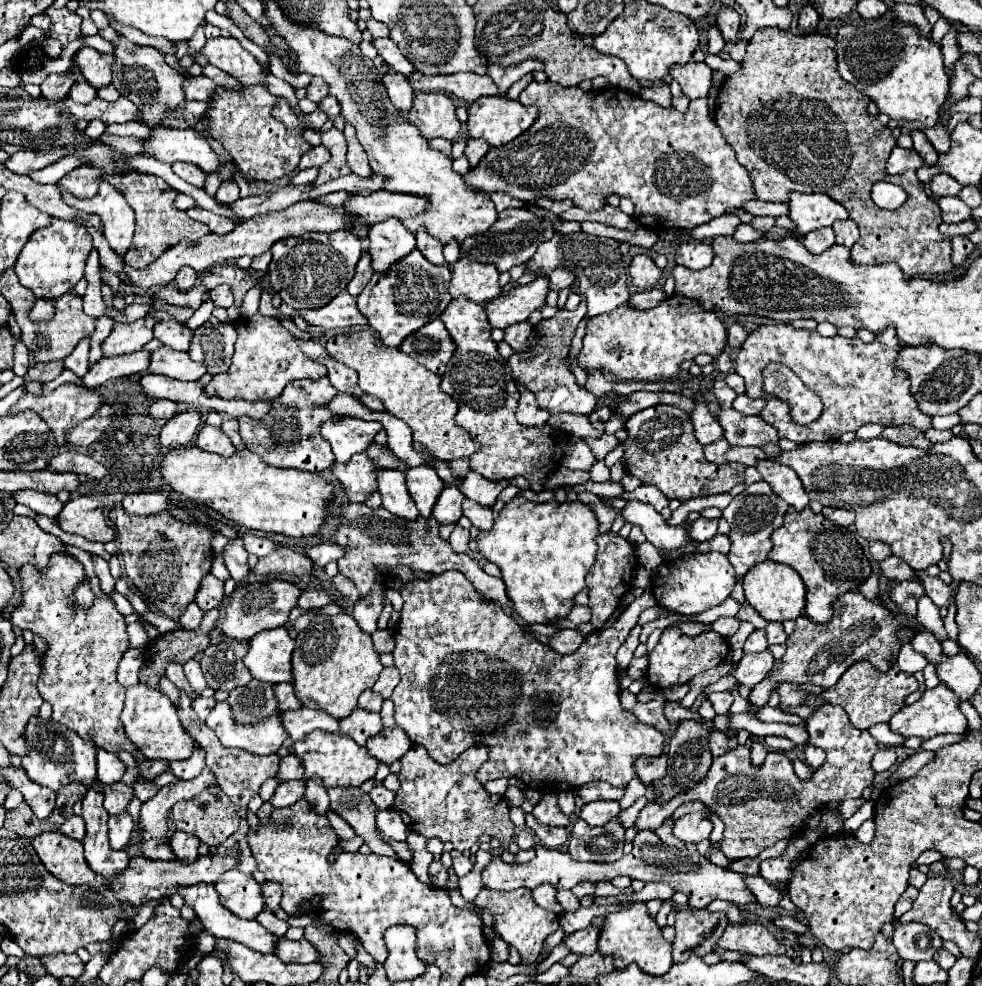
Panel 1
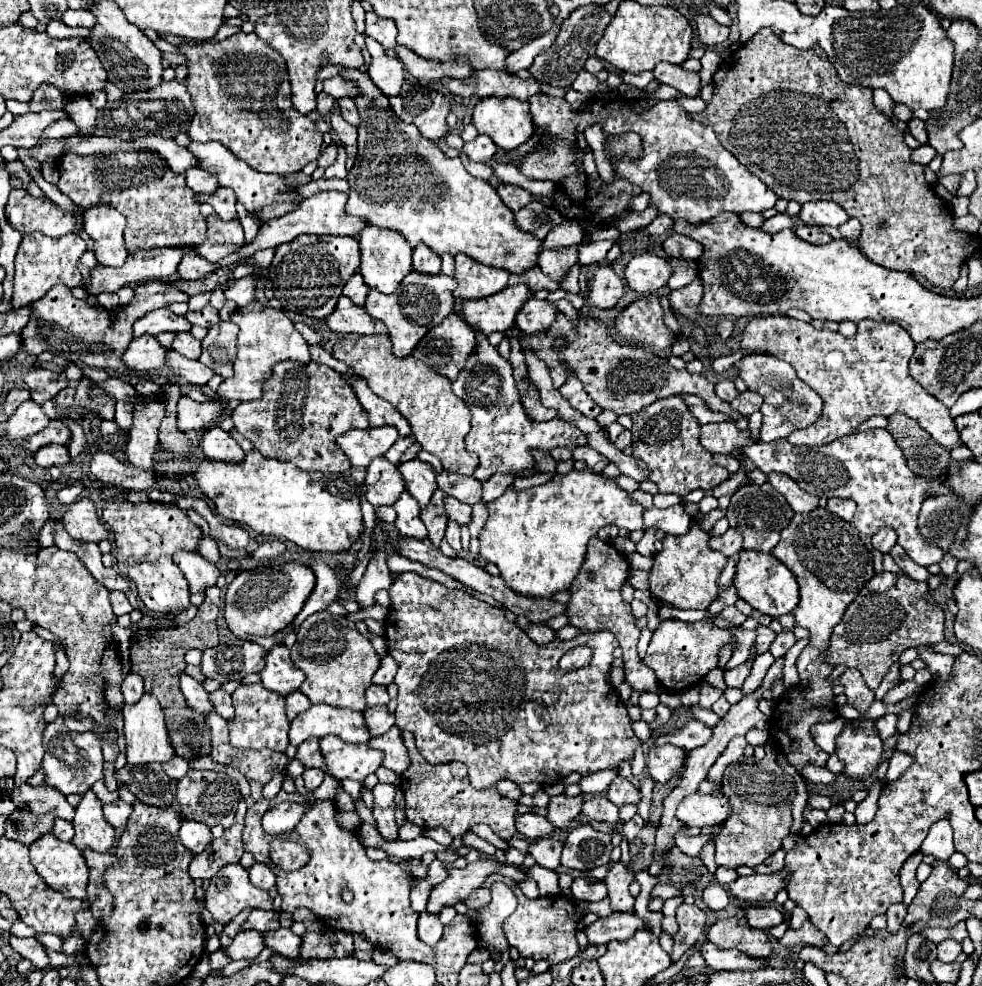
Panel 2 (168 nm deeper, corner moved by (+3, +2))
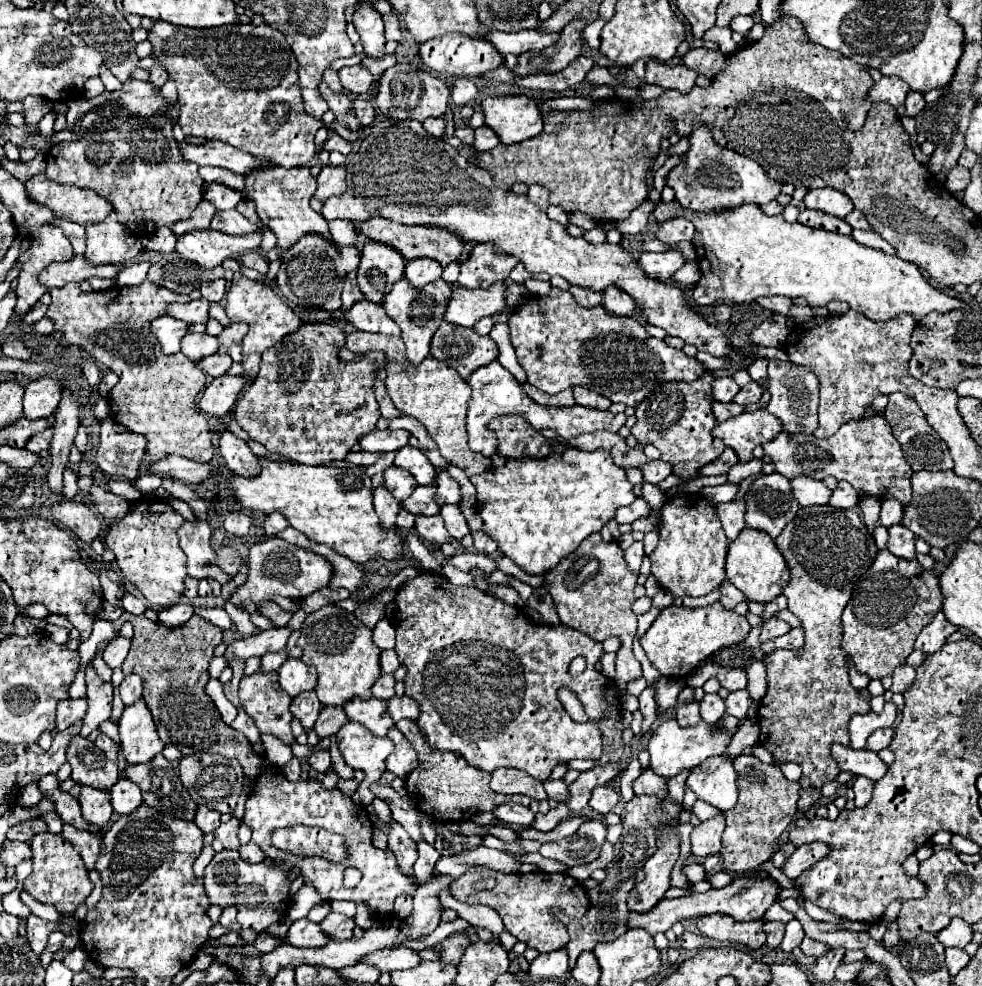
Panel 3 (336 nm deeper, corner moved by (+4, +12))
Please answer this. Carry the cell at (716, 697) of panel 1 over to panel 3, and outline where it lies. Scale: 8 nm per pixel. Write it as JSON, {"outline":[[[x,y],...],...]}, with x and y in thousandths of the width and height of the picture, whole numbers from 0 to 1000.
{"outline":[[[719,704],[713,712],[713,724],[715,724],[717,732],[721,732],[721,734],[733,730],[737,720],[739,720],[737,708],[733,708],[731,704]]]}

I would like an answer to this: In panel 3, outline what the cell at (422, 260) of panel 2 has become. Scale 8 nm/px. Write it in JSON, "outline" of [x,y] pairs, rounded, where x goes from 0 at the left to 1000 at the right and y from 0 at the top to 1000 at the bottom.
{"outline":[[[422,262],[422,264],[418,264],[413,268],[413,282],[418,284],[420,290],[428,292],[428,290],[448,282],[450,274],[452,272],[444,264],[440,264],[440,262]]]}

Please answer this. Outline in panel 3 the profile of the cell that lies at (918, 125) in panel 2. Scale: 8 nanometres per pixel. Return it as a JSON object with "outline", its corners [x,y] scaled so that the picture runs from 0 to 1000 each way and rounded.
{"outline":[[[927,93],[923,101],[923,118],[933,118],[941,110],[941,97],[937,93]]]}

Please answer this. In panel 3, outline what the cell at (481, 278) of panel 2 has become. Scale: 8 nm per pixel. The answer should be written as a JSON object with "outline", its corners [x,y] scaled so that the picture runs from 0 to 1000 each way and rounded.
{"outline":[[[487,247],[477,264],[468,268],[466,288],[473,292],[499,292],[503,286],[517,284],[519,274],[527,268],[523,260],[503,258],[501,247]]]}

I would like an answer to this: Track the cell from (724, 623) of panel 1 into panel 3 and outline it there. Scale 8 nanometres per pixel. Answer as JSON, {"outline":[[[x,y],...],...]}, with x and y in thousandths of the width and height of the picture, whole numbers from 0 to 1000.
{"outline":[[[737,590],[735,596],[733,596],[733,600],[735,600],[735,604],[733,604],[733,613],[735,613],[737,617],[741,617],[741,619],[745,619],[752,611],[760,609],[758,602],[756,602],[749,594],[745,594],[743,590]]]}

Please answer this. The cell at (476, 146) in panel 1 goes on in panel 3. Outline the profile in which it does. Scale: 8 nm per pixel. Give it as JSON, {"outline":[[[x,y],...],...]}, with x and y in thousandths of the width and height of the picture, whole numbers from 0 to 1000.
{"outline":[[[489,128],[483,132],[483,150],[487,154],[495,154],[501,152],[503,148],[509,146],[509,140],[505,138],[505,134],[501,134],[497,128]]]}

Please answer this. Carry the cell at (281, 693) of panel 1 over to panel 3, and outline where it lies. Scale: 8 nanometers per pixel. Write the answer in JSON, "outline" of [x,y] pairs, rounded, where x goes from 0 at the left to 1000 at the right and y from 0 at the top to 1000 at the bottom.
{"outline":[[[308,702],[303,706],[297,708],[295,714],[295,722],[299,724],[299,728],[303,728],[310,736],[310,740],[318,740],[318,734],[322,732],[324,724],[326,724],[326,710],[322,708],[322,702]]]}

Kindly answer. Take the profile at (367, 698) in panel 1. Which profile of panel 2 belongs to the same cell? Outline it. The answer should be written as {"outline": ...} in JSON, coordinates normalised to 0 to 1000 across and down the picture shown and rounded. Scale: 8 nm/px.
{"outline":[[[376,696],[374,698],[374,716],[386,716],[386,714],[396,714],[396,704],[392,696]]]}

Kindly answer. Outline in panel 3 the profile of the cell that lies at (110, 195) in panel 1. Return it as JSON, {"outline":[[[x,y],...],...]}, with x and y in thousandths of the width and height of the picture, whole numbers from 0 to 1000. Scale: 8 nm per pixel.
{"outline":[[[112,215],[106,225],[88,229],[88,262],[96,268],[130,268],[145,254],[143,241],[136,241],[126,231],[118,215]]]}

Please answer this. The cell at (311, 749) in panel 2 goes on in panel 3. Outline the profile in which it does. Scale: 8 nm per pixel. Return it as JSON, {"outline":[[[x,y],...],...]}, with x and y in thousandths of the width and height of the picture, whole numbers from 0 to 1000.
{"outline":[[[330,716],[318,740],[324,744],[324,748],[334,748],[334,746],[342,744],[352,732],[354,730],[350,730],[350,722],[346,722],[346,718]]]}

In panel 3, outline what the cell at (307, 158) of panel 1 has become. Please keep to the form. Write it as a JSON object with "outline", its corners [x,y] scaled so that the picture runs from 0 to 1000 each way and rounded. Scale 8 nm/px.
{"outline":[[[338,136],[332,144],[330,144],[330,152],[334,152],[334,154],[338,154],[338,152],[342,152],[342,154],[346,154],[346,156],[356,156],[356,152],[358,152],[358,146],[356,144],[352,144],[348,138],[344,138],[344,136]]]}

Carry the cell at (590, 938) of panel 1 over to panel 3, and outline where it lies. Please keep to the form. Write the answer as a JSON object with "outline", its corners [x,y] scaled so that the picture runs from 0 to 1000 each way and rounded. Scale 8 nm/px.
{"outline":[[[758,888],[758,890],[749,890],[747,895],[741,897],[741,901],[735,903],[721,903],[717,907],[701,907],[688,913],[672,913],[672,917],[668,917],[664,923],[660,925],[642,925],[640,927],[640,941],[656,941],[660,947],[668,947],[668,945],[678,945],[684,941],[684,937],[701,933],[701,931],[713,931],[717,927],[741,927],[747,933],[776,933],[778,925],[790,915],[792,911],[792,901],[788,897],[786,890],[770,890],[770,888]]]}

